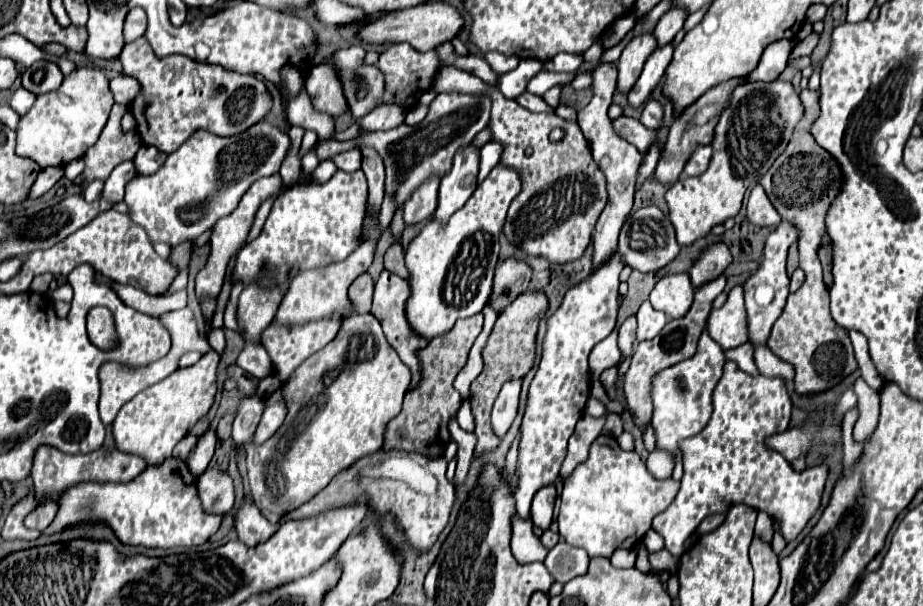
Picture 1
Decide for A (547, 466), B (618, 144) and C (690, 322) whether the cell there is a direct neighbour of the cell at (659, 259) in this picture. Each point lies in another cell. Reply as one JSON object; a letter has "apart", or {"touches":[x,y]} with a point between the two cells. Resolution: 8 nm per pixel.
{"A":{"touches":[621,257]},"B":{"touches":[619,230]},"C":"apart"}

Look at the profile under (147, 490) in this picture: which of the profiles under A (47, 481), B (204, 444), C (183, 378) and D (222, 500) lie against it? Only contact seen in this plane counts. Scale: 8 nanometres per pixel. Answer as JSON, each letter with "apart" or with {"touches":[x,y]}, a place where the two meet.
{"A":{"touches":[100,482]},"B":{"touches":[189,469]},"C":{"touches":[161,463]},"D":{"touches":[201,503]}}

